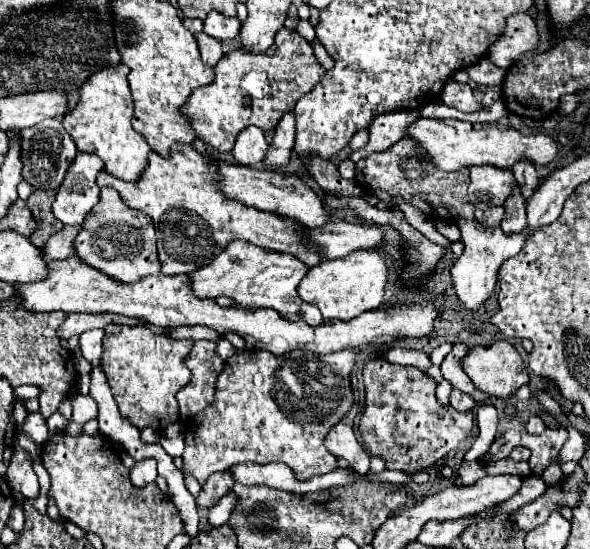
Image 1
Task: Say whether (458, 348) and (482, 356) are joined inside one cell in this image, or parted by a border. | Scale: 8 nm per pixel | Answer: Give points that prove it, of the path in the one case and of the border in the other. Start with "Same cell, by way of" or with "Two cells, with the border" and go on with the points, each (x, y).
Two cells, with the border (470, 350), (462, 360), (463, 371), (473, 381), (475, 387), (486, 393), (491, 399)

